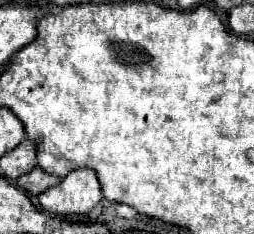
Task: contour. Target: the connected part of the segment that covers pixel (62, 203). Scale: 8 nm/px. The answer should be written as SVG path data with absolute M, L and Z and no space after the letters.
M89 168L69 172L61 184L39 194L41 208L51 214L85 214L103 200L97 174Z

